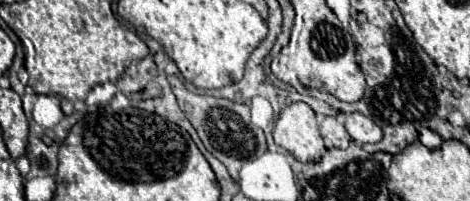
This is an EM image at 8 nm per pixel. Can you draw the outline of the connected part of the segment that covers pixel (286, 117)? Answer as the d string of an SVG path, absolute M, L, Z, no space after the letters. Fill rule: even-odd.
M295 102L281 112L273 138L277 146L289 150L299 162L317 162L325 148L315 112L305 102Z

